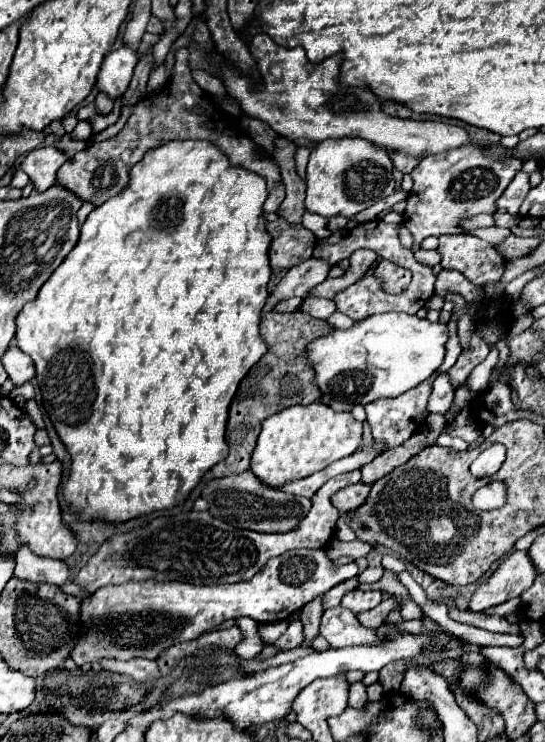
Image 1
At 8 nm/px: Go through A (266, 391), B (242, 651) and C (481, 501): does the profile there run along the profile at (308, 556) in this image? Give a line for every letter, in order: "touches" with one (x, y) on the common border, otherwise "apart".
A: apart
B: touches (249, 617)
C: apart

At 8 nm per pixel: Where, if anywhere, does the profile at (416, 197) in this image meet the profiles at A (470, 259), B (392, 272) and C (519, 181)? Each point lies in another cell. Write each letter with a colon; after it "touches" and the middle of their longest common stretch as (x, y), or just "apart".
A: touches (450, 233)
B: apart
C: touches (504, 190)

